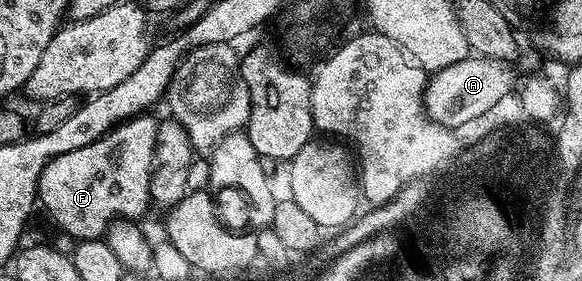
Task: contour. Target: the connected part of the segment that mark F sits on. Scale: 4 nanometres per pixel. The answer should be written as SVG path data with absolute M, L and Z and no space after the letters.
M143 115L134 117L131 121L123 121L109 133L104 134L99 141L93 141L91 145L80 147L76 151L68 151L64 155L56 155L52 160L46 164L44 171L38 180L38 201L46 208L46 213L67 233L68 236L74 237L78 241L97 241L105 238L106 229L116 220L123 221L138 221L146 213L146 208L151 208L152 202L150 200L150 172L154 166L154 148L156 147L156 131L158 130L159 122L153 121L150 115Z

